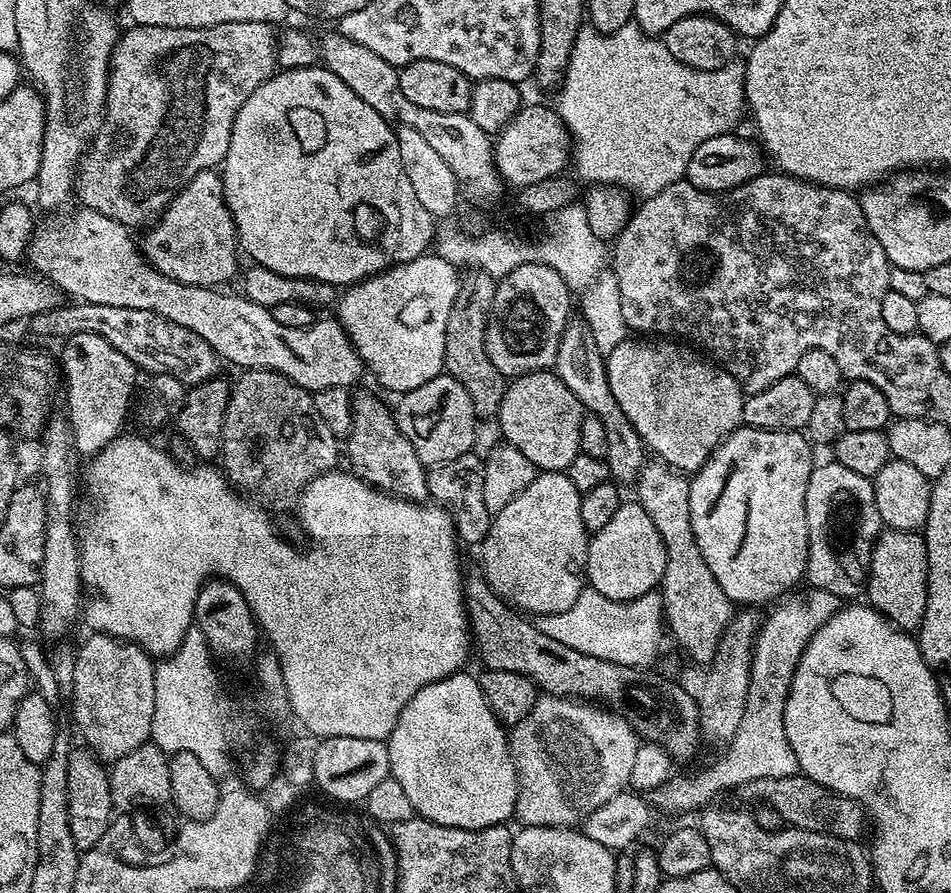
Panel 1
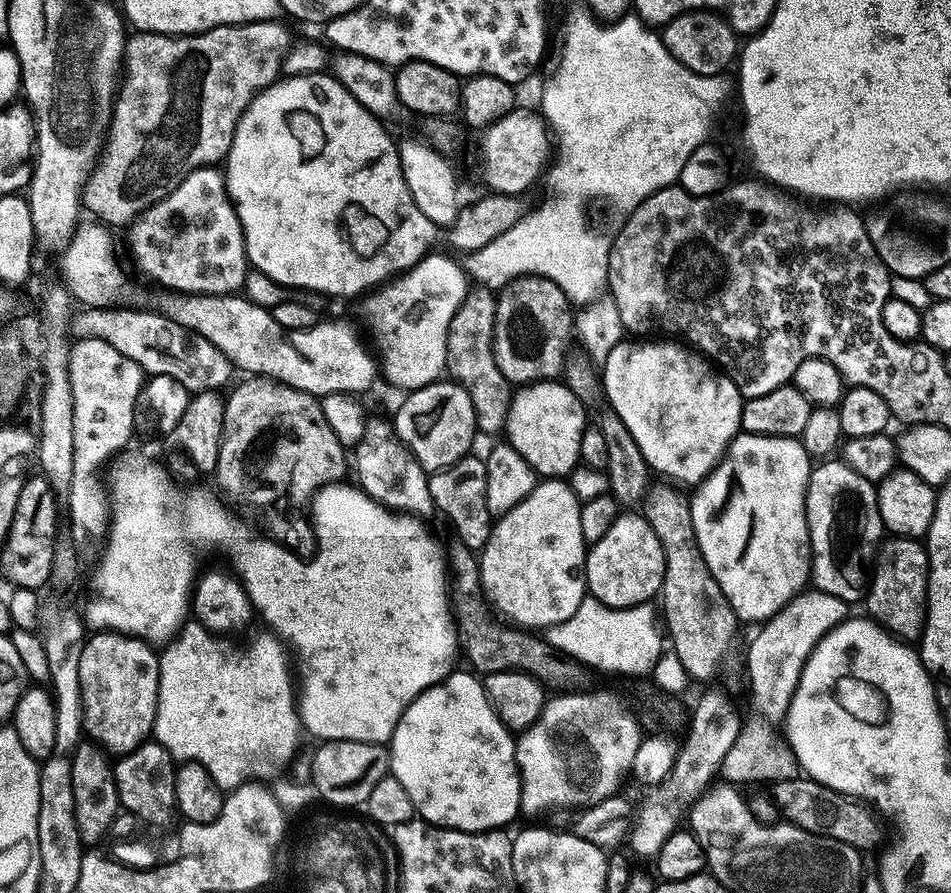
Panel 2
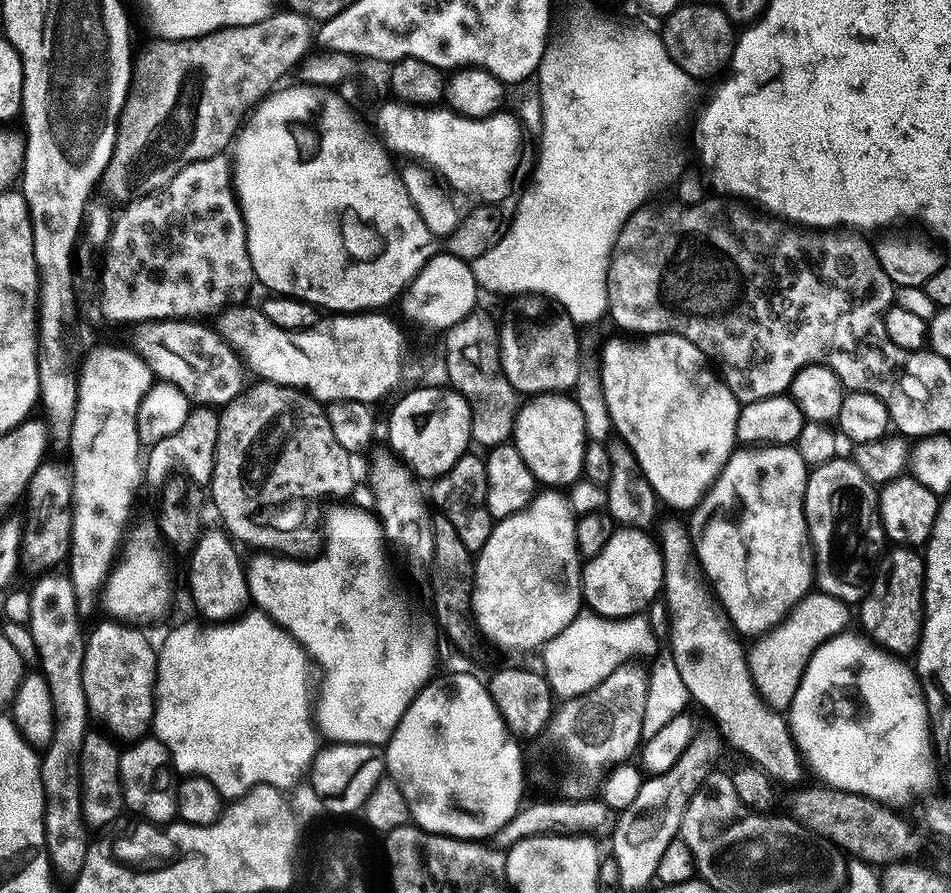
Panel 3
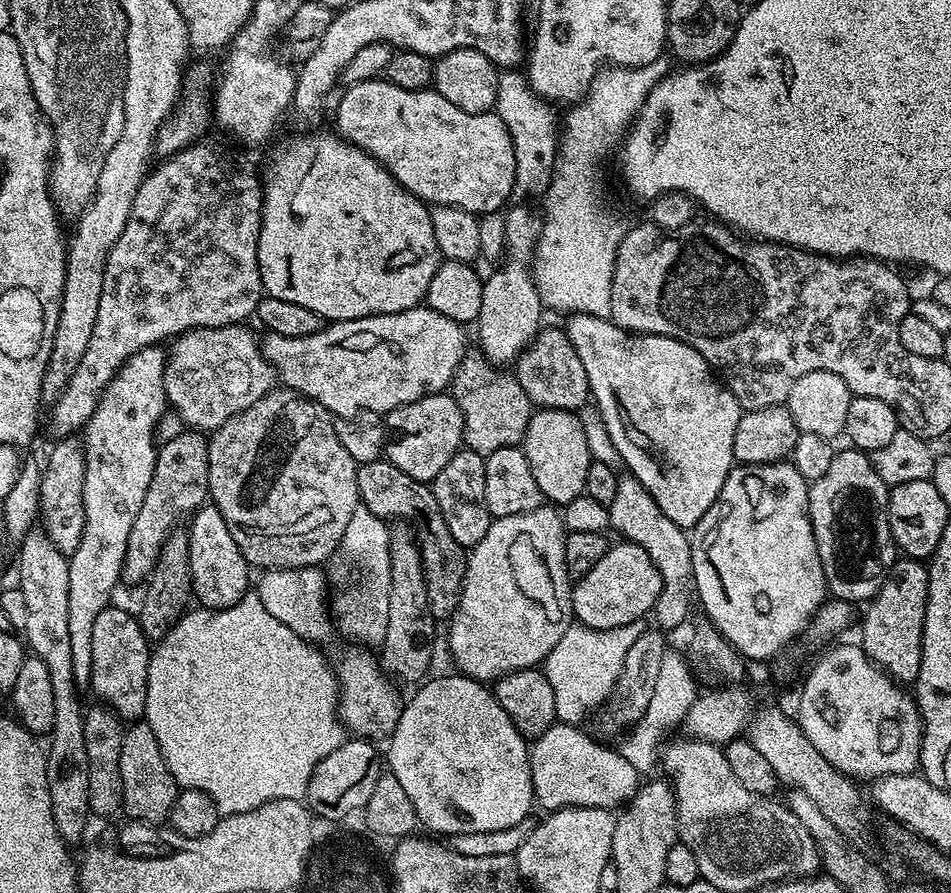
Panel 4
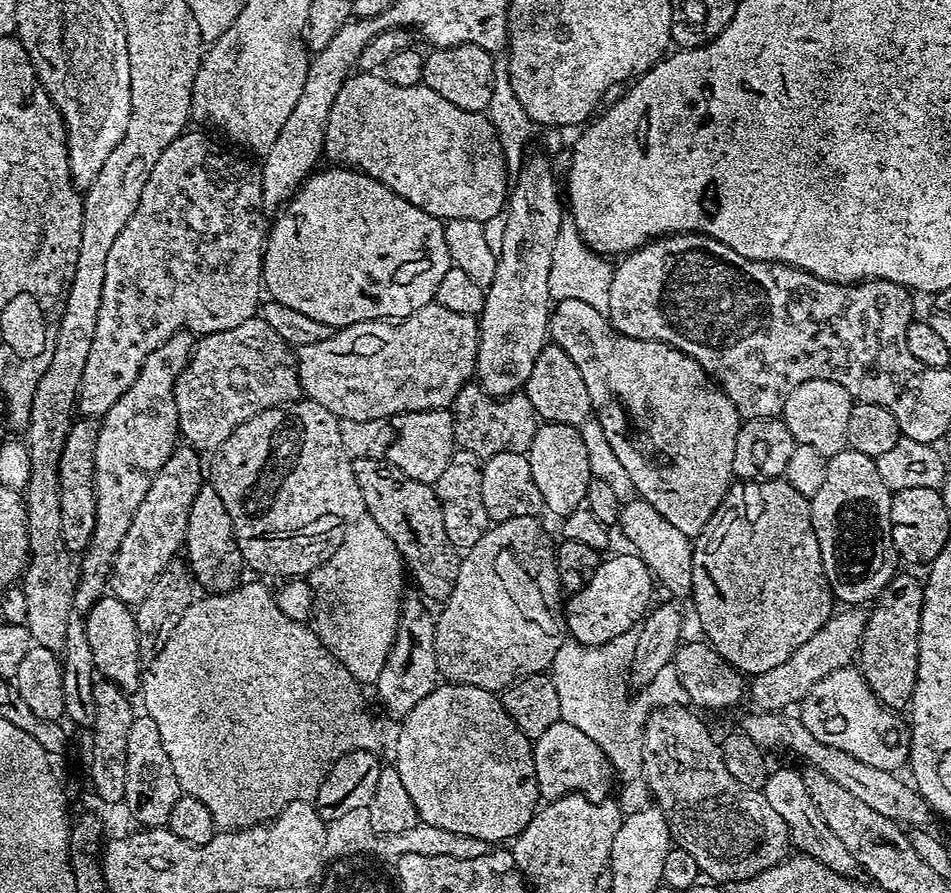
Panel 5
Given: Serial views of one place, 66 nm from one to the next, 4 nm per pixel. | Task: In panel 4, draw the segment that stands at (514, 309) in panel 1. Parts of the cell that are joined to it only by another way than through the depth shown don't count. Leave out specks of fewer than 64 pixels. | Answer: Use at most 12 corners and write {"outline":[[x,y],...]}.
{"outline":[[541,327],[514,361],[537,409],[589,403],[563,327]]}

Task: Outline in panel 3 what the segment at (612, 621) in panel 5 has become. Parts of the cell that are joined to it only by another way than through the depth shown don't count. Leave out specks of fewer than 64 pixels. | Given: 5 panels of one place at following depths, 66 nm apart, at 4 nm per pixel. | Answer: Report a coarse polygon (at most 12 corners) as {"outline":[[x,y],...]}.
{"outline":[[617,527],[582,568],[582,600],[611,620],[661,595],[663,554]]}

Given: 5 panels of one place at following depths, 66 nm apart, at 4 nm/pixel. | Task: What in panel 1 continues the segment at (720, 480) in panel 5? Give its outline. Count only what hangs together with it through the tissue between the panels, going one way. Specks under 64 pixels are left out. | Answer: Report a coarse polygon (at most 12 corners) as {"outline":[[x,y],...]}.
{"outline":[[627,338],[610,390],[649,453],[695,474],[741,423],[728,371]]}

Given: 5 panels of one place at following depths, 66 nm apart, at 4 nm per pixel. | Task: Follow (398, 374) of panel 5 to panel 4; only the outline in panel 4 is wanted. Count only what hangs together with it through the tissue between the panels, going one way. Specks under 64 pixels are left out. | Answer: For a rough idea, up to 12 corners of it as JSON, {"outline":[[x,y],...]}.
{"outline":[[417,306],[268,332],[264,357],[333,417],[444,392],[461,321]]}

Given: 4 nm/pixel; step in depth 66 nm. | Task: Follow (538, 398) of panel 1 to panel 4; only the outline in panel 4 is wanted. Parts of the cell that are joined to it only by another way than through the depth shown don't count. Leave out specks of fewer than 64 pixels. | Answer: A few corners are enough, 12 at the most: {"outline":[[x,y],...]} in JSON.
{"outline":[[533,411],[522,447],[549,505],[585,495],[576,412]]}

